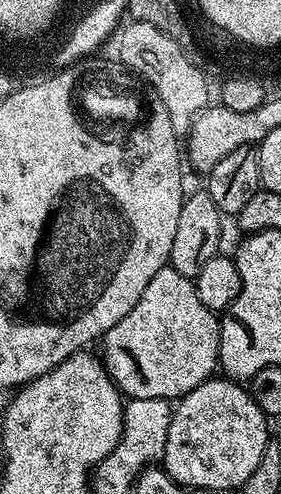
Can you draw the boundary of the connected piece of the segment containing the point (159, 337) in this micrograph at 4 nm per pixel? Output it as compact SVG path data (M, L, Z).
M164 266L139 296L139 304L105 333L100 343L100 357L105 370L113 378L117 389L126 399L130 398L167 398L179 400L187 392L199 388L208 378L214 377L219 366L219 344L221 343L221 324L218 315L199 300L194 279L175 272L173 266Z

